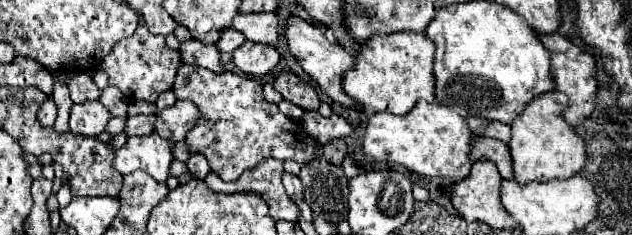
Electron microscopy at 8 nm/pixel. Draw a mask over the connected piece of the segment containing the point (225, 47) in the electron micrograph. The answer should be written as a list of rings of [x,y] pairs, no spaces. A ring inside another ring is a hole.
[[[225,29],[225,31],[221,33],[221,39],[215,43],[215,47],[217,47],[219,53],[233,53],[243,41],[245,41],[245,37],[243,37],[239,31],[235,31],[235,29]]]

